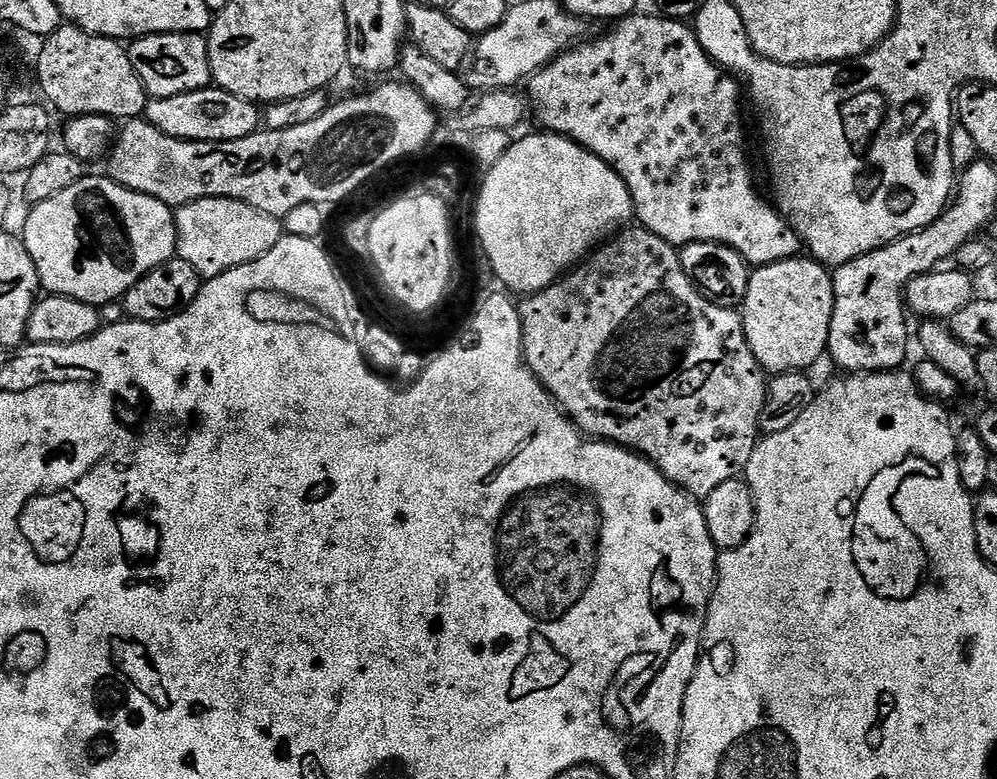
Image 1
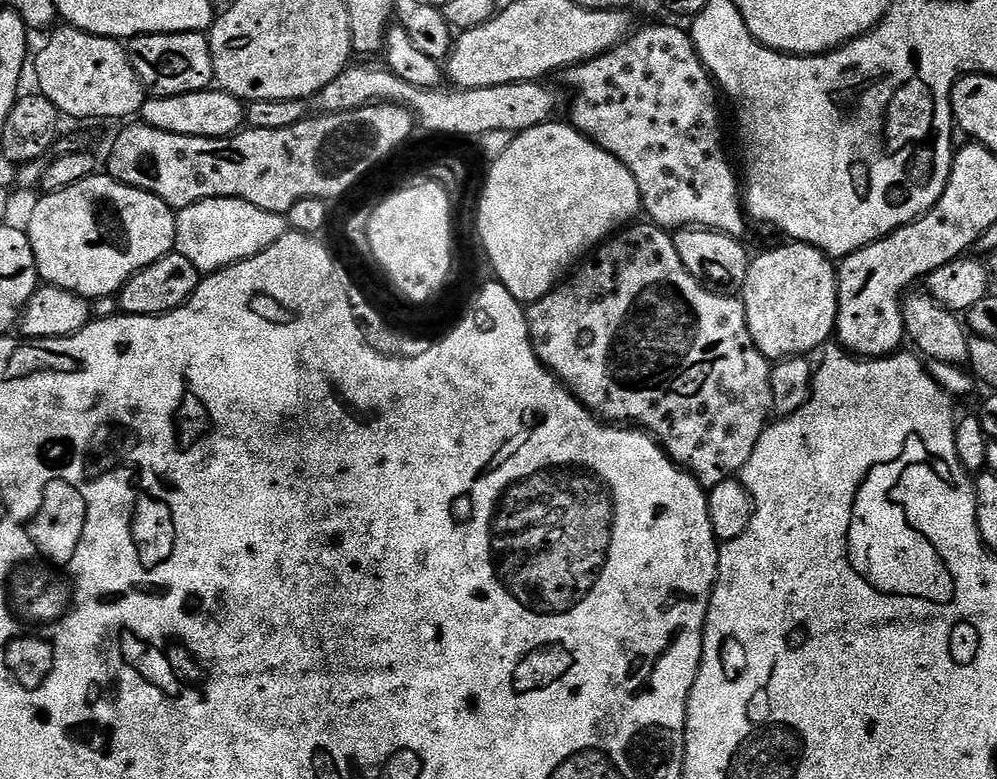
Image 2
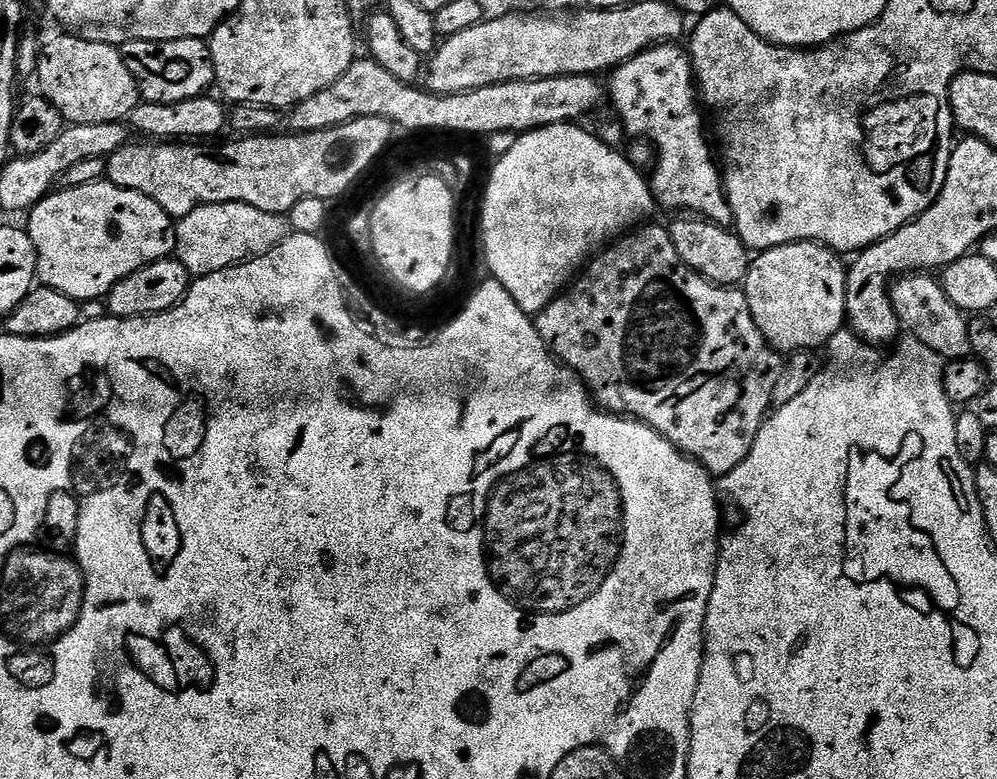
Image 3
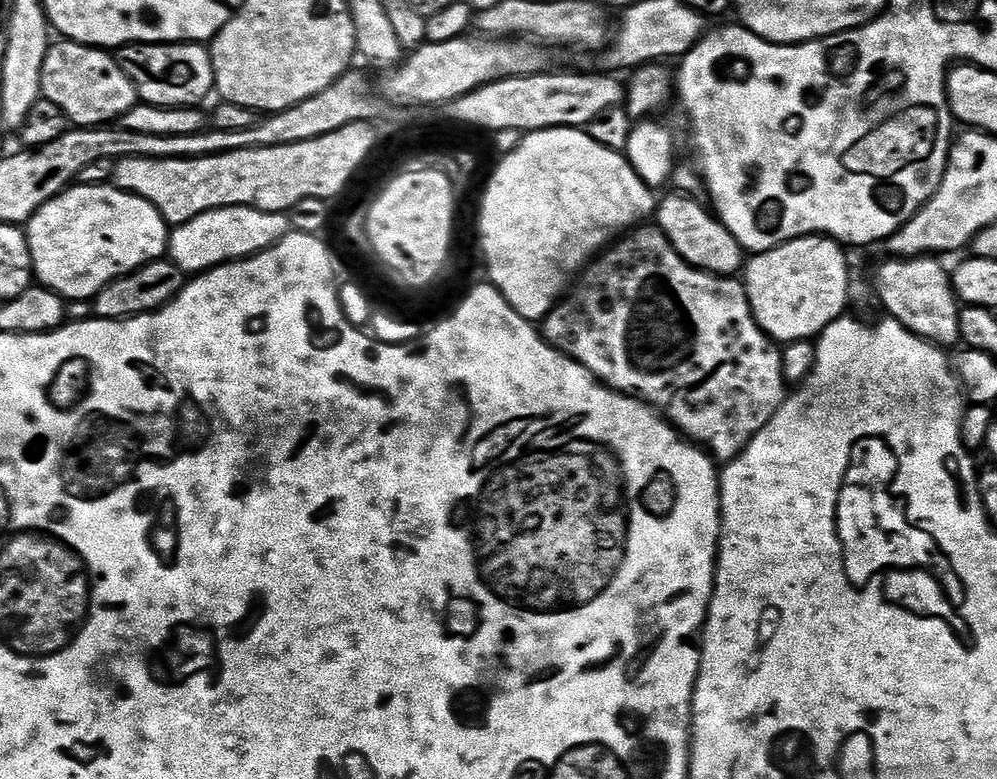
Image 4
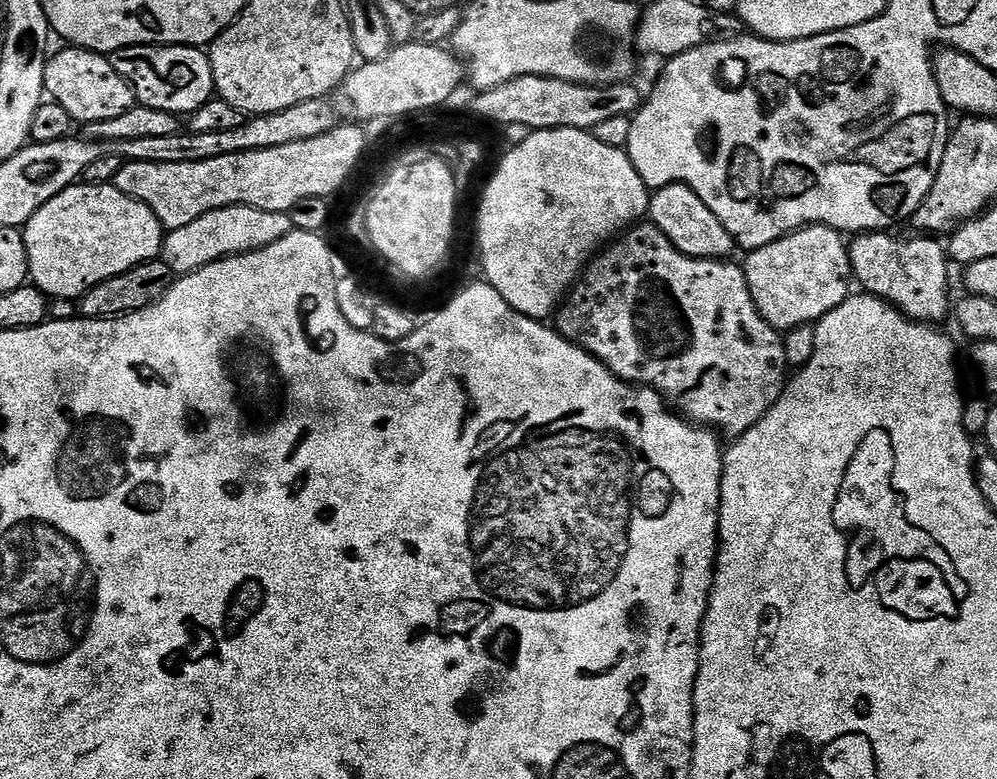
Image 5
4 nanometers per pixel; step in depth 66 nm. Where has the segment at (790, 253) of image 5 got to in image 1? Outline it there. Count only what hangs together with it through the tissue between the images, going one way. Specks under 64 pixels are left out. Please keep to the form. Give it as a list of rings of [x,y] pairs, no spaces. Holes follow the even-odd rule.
[[[793,258],[783,260],[782,262],[774,262],[773,264],[765,264],[757,267],[755,271],[749,275],[748,289],[746,290],[746,298],[742,305],[742,319],[744,322],[744,333],[746,334],[746,342],[750,346],[750,350],[754,354],[754,358],[764,369],[765,373],[775,374],[778,372],[803,372],[811,369],[811,364],[816,364],[828,350],[828,335],[830,334],[830,322],[834,314],[834,286],[832,285],[832,272],[819,260],[811,258]]]

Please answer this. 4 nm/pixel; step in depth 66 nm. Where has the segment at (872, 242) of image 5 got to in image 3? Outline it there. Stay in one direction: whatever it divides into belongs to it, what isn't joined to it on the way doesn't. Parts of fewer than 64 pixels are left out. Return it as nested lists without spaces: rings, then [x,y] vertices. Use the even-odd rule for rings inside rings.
[[[901,275],[891,285],[890,295],[892,309],[900,327],[911,339],[922,342],[922,346],[930,346],[930,350],[934,350],[934,354],[938,354],[945,361],[963,360],[971,353],[969,317],[958,306],[954,306],[950,298],[946,298],[944,287],[935,275]]]

